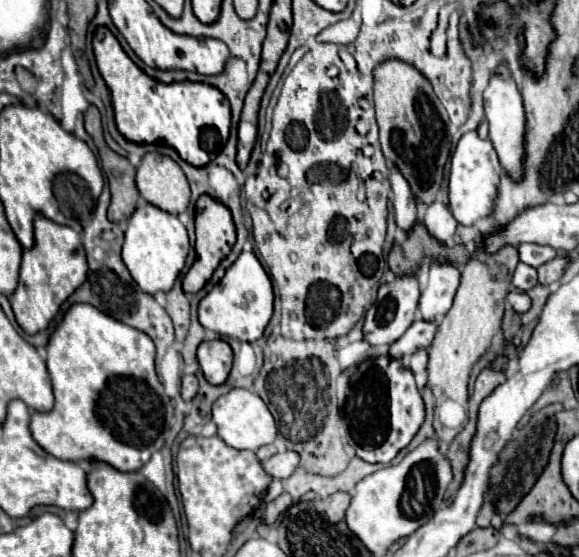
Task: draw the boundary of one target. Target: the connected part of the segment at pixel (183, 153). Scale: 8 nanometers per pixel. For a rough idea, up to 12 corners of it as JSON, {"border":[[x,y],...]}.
{"border":[[105,26],[99,72],[117,128],[165,140],[205,166],[223,150],[231,110],[219,88],[157,82]]}

